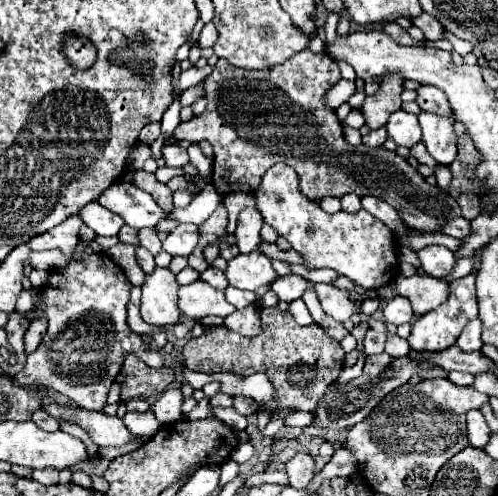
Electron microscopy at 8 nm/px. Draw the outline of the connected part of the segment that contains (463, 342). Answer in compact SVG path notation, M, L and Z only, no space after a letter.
M472 319L466 327L464 327L464 333L458 337L456 345L462 349L462 351L478 351L482 347L482 339L480 339L480 319Z

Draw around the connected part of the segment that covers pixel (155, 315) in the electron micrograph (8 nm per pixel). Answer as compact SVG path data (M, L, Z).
M156 267L152 275L146 275L142 287L142 319L152 325L174 327L184 323L184 317L176 305L178 283L168 267Z

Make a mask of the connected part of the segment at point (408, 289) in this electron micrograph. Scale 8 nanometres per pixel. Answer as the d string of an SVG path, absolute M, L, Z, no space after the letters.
M416 273L412 277L396 277L392 283L394 291L412 303L414 315L424 315L440 307L448 299L448 283L444 279Z

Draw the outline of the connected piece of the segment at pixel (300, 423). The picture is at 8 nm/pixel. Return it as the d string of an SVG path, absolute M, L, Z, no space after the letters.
M298 411L298 413L294 413L294 415L290 415L290 417L286 419L286 425L292 425L292 427L300 427L300 429L304 429L304 427L308 427L312 421L314 421L314 413Z

